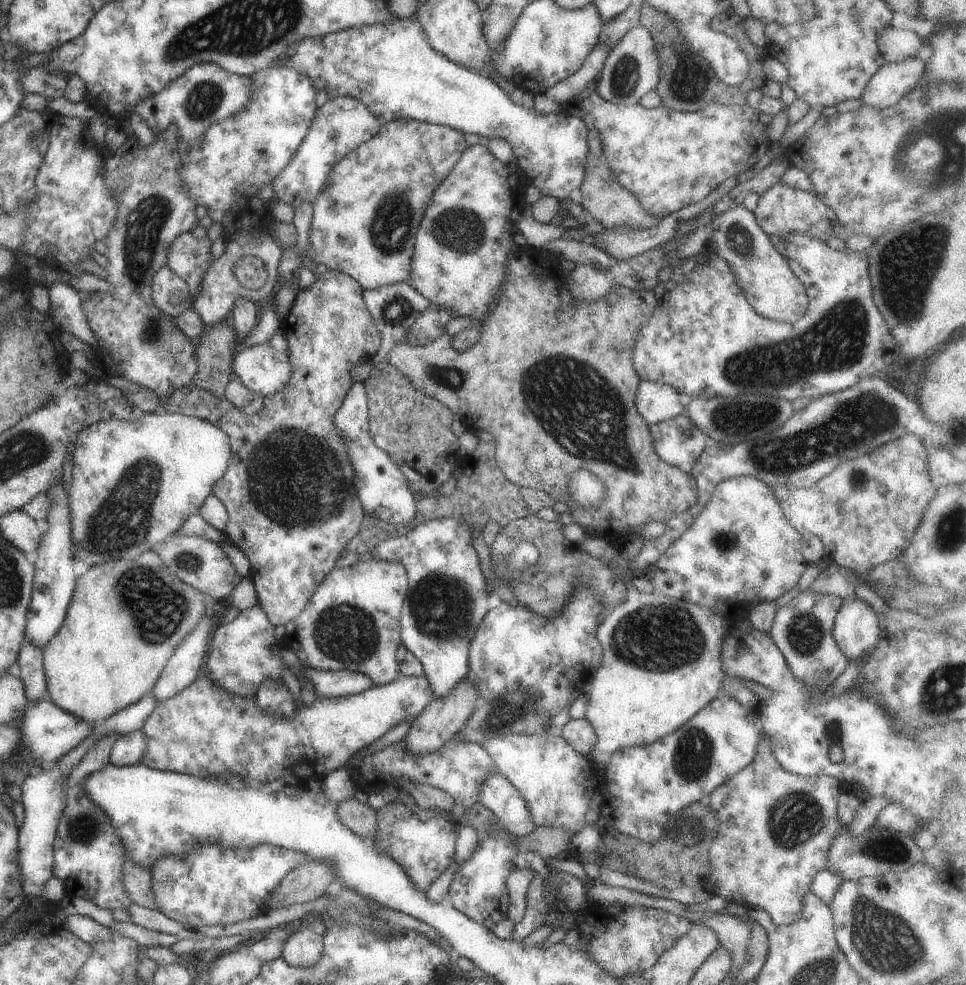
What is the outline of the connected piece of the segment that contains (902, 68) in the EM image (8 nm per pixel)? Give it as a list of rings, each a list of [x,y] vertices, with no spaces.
[[[917,56],[884,63],[865,84],[859,96],[861,104],[872,108],[892,106],[917,86],[923,70],[924,58]]]

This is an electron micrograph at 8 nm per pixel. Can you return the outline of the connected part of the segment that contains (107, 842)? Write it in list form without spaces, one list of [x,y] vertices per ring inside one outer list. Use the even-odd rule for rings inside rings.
[[[115,734],[105,736],[103,740],[99,738],[99,742],[91,746],[91,750],[78,761],[75,770],[71,770],[71,774],[63,780],[66,802],[53,840],[51,868],[51,876],[63,882],[65,898],[83,898],[99,908],[110,910],[129,909],[132,906],[121,886],[121,868],[125,862],[123,848],[107,814],[95,806],[93,800],[89,800],[87,792],[83,790],[83,782],[108,763],[111,746],[117,738]]]

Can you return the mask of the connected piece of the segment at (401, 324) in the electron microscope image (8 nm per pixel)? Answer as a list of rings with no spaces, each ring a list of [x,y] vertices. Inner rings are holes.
[[[406,281],[397,284],[384,285],[375,289],[363,289],[361,292],[362,300],[371,320],[375,322],[375,328],[379,332],[381,339],[379,348],[369,360],[372,367],[379,367],[386,361],[389,350],[397,343],[403,342],[407,330],[411,324],[427,308],[428,301],[420,296]]]

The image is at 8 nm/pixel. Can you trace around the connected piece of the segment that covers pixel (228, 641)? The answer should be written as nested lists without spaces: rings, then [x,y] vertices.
[[[253,604],[251,608],[245,608],[228,624],[222,624],[214,628],[208,640],[205,660],[202,664],[203,672],[207,672],[209,680],[231,694],[239,694],[241,698],[254,696],[257,688],[263,680],[271,678],[277,680],[281,672],[286,669],[276,656],[276,641],[273,638],[274,627],[267,620],[259,604]]]

